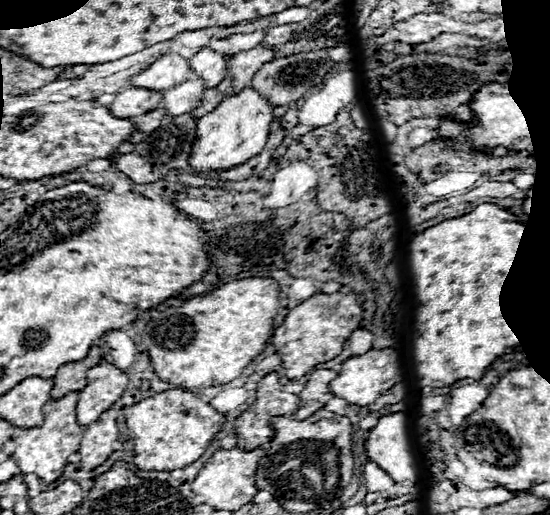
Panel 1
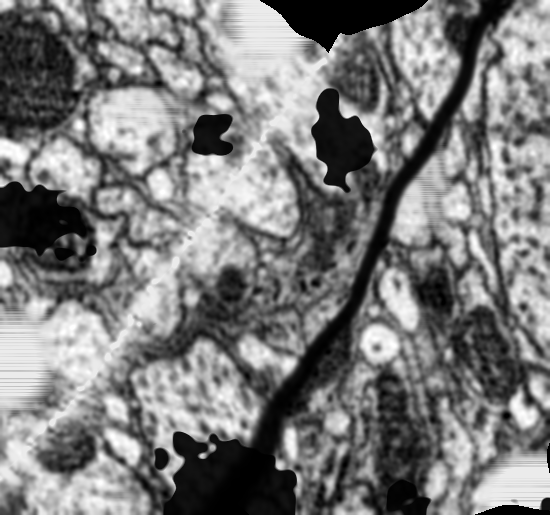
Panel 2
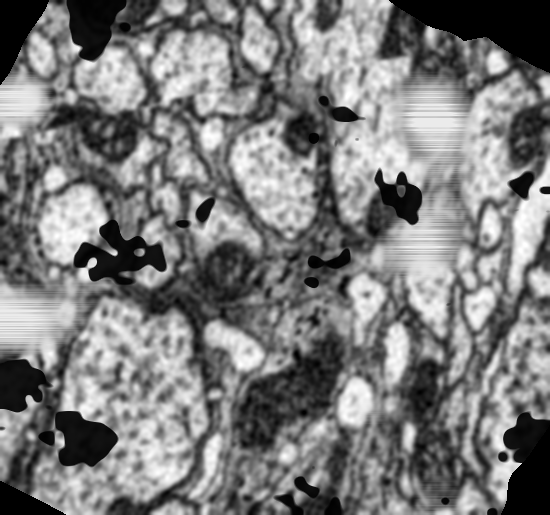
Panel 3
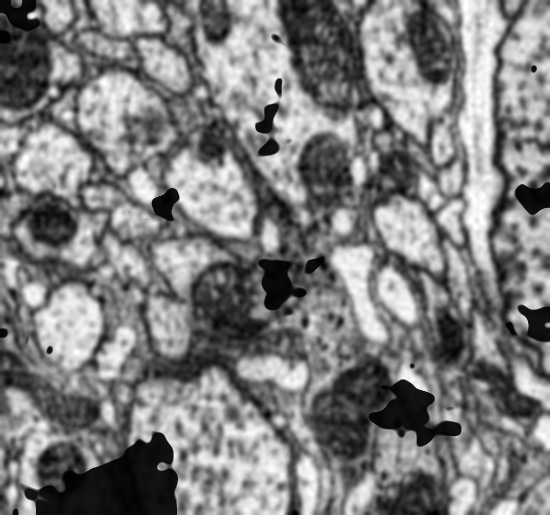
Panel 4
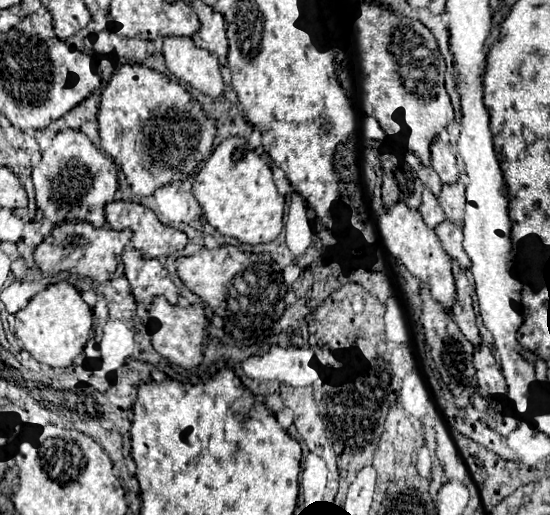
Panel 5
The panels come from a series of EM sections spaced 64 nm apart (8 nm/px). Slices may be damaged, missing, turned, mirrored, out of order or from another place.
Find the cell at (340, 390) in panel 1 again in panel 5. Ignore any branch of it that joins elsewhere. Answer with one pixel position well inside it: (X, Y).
(179, 329)

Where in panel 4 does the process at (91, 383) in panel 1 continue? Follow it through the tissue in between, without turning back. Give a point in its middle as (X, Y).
(165, 64)

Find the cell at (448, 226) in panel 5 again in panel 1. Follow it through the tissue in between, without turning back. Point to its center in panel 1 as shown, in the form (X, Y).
(214, 66)

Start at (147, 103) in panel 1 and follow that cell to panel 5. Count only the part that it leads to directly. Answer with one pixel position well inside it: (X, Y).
(445, 163)

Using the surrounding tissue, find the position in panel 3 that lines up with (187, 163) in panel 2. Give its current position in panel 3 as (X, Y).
(245, 120)

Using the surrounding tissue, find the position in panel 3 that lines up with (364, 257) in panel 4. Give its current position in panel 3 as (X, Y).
(382, 298)

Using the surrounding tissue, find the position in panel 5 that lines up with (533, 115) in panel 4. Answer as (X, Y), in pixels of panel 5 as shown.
(530, 122)

